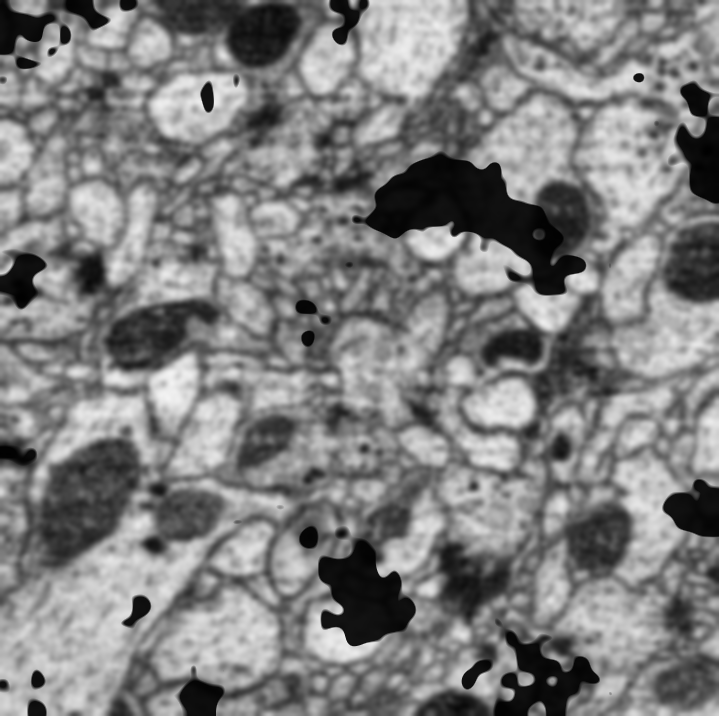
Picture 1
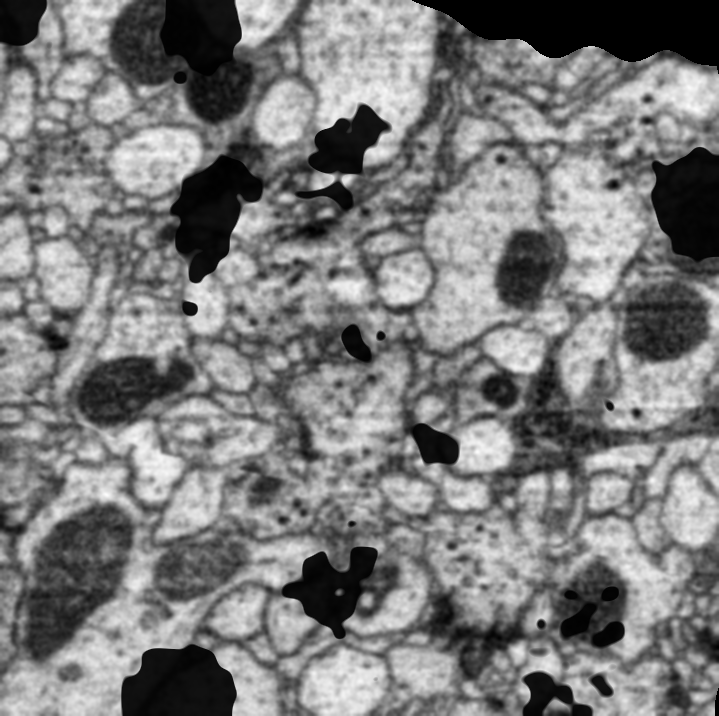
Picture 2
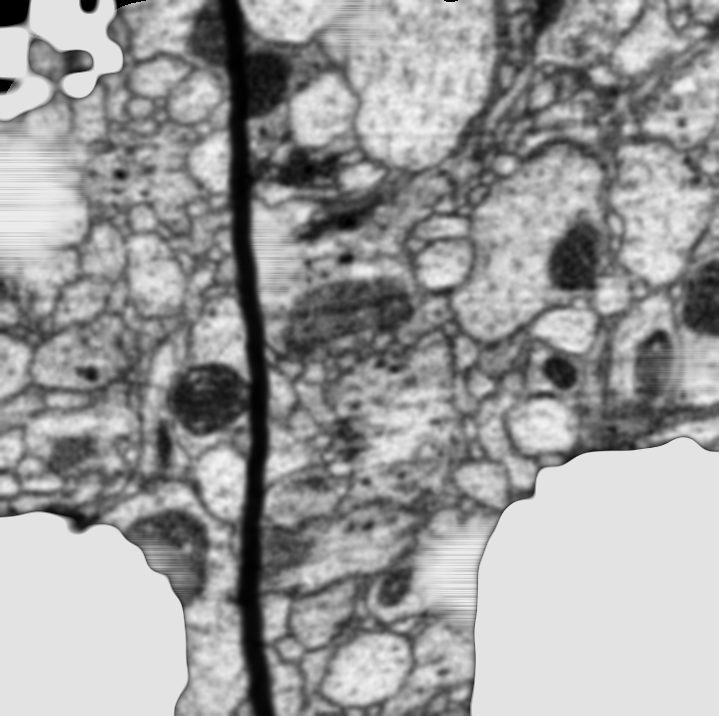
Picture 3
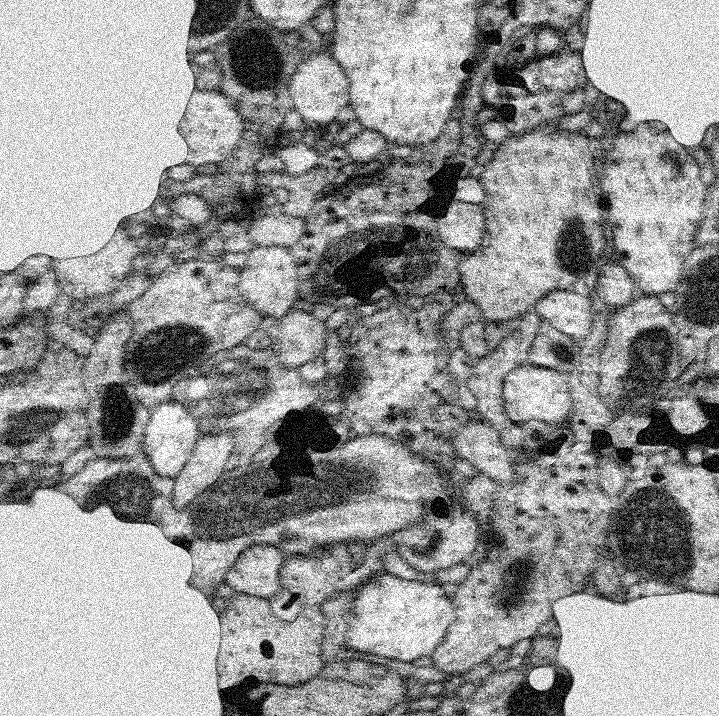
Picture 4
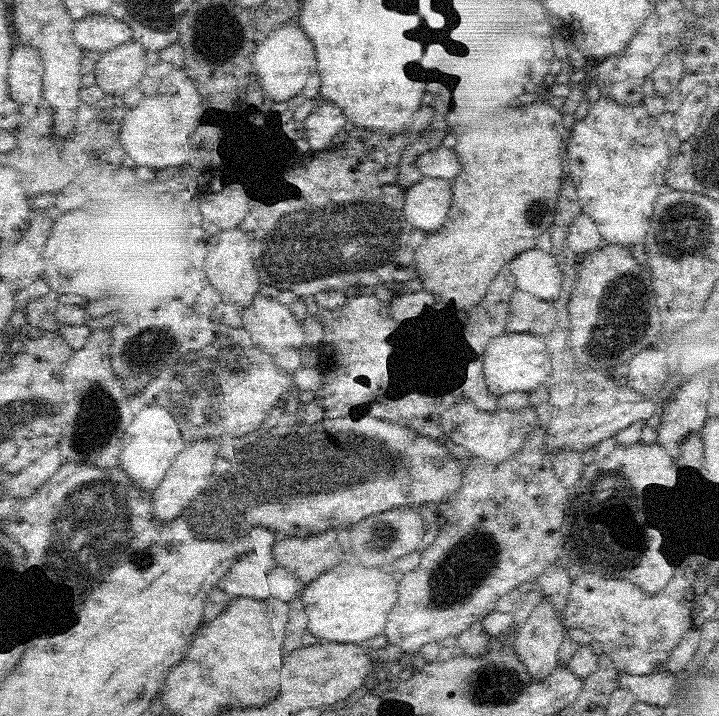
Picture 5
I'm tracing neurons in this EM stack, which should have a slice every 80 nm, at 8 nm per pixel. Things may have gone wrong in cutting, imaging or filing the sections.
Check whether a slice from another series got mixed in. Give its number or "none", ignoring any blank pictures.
none

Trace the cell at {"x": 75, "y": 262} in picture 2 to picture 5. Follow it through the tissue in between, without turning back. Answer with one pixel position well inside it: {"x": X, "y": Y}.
{"x": 78, "y": 257}

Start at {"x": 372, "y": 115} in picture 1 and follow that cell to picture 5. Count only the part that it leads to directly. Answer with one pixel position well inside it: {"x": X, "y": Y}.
{"x": 326, "y": 122}

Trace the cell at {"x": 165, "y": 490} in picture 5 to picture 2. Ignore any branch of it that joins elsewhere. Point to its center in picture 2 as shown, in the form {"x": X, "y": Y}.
{"x": 196, "y": 503}

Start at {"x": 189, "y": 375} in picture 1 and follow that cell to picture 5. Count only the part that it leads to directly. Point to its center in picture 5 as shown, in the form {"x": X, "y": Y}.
{"x": 152, "y": 439}

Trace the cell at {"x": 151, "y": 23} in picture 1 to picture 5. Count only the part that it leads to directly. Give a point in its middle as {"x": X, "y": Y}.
{"x": 123, "y": 67}

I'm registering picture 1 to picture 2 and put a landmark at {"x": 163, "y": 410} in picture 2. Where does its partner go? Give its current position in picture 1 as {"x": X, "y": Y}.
{"x": 191, "y": 358}

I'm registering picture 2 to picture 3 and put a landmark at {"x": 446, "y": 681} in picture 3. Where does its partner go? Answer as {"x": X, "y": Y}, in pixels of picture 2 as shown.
{"x": 416, "y": 704}

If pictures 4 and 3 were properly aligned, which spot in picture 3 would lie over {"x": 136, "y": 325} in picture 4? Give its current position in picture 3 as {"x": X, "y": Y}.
{"x": 185, "y": 361}

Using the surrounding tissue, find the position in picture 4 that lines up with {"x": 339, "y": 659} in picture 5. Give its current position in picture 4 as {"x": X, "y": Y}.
{"x": 382, "y": 677}

